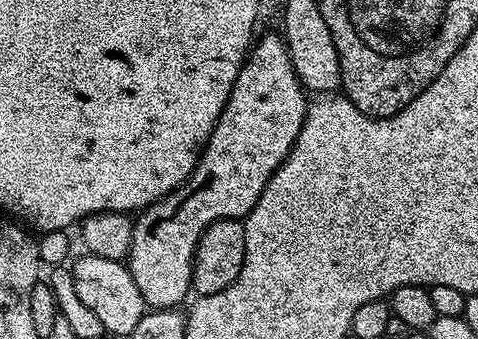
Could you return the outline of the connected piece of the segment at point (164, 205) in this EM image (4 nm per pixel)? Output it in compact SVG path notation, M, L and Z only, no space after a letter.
M279 34L264 35L259 39L260 36L251 44L250 54L240 66L230 97L210 133L208 142L200 152L196 168L188 174L188 180L135 216L126 266L149 308L176 309L181 306L180 302L192 291L192 258L202 233L214 221L243 220L252 212L262 189L284 163L284 158L304 123L306 92L300 85L300 78L294 73L287 45Z

